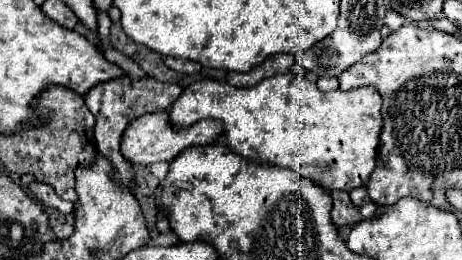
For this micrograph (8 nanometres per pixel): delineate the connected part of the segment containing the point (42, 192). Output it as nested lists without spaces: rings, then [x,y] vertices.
[[[33,181],[33,183],[29,185],[29,191],[31,191],[45,207],[53,207],[53,209],[57,209],[57,211],[61,211],[61,213],[71,213],[71,211],[73,211],[73,205],[71,205],[69,201],[57,197],[55,191],[53,191],[49,185],[45,185],[45,183]]]

